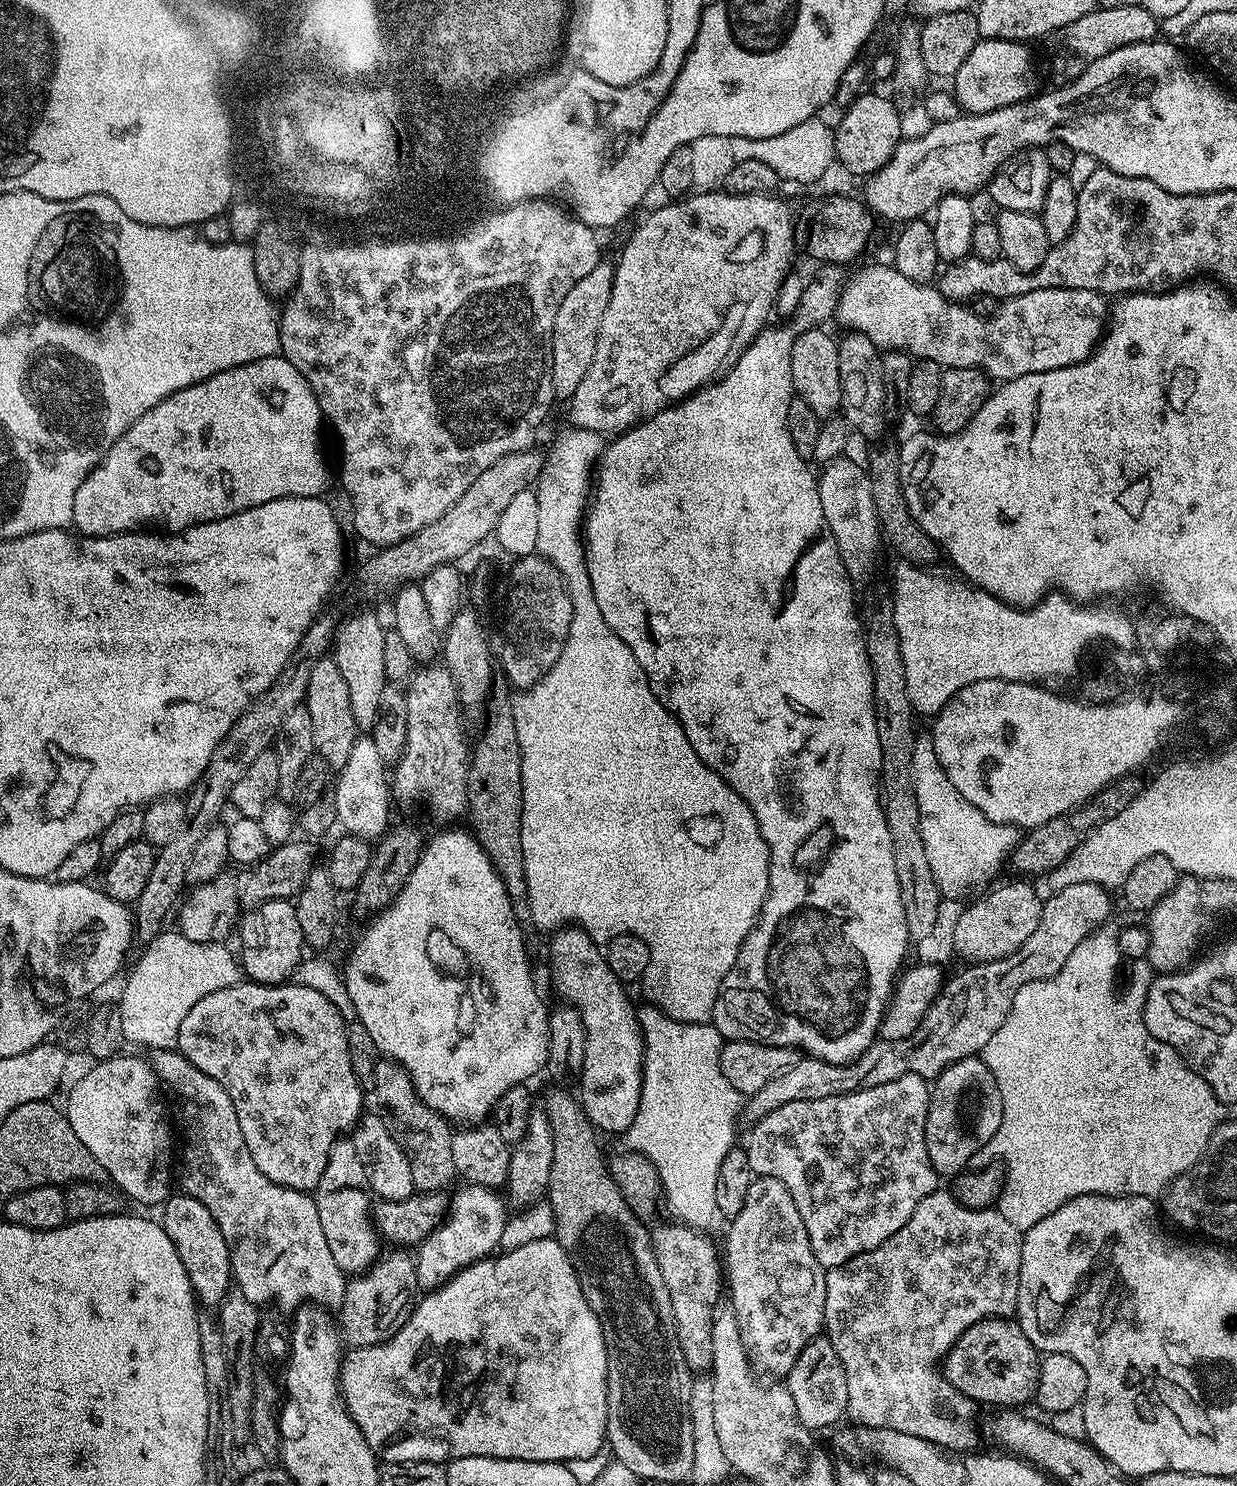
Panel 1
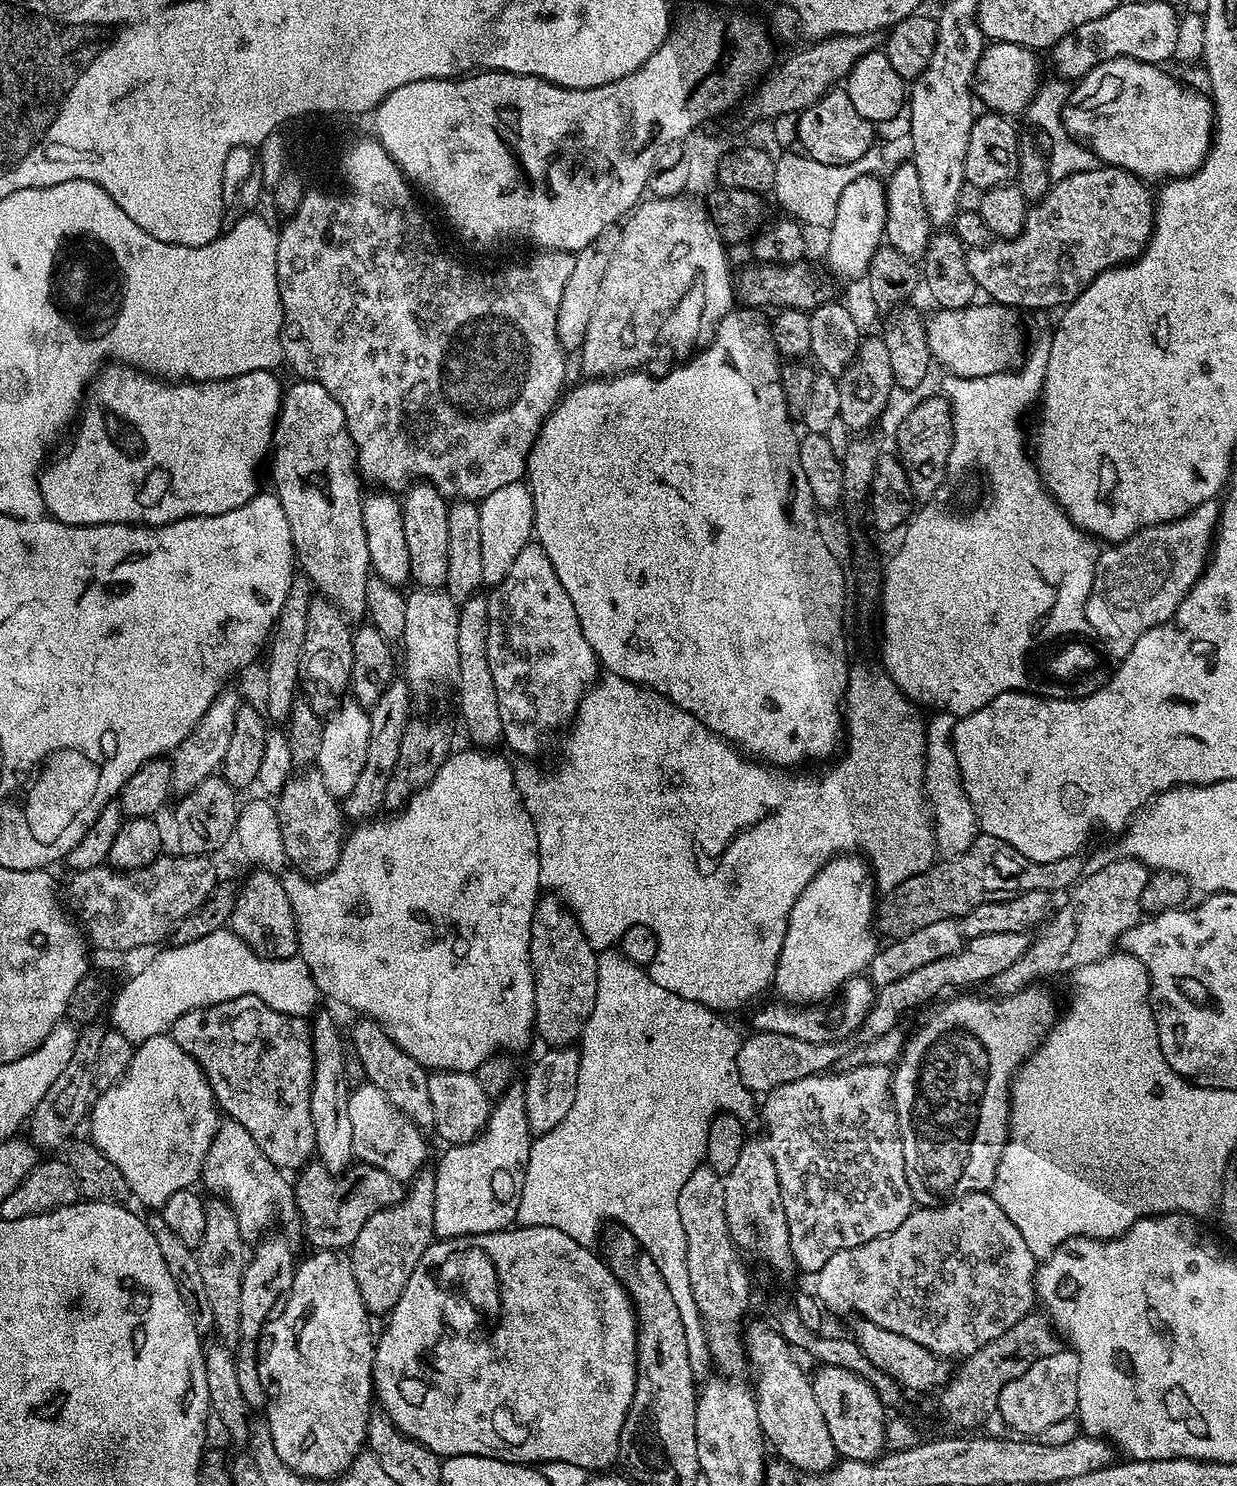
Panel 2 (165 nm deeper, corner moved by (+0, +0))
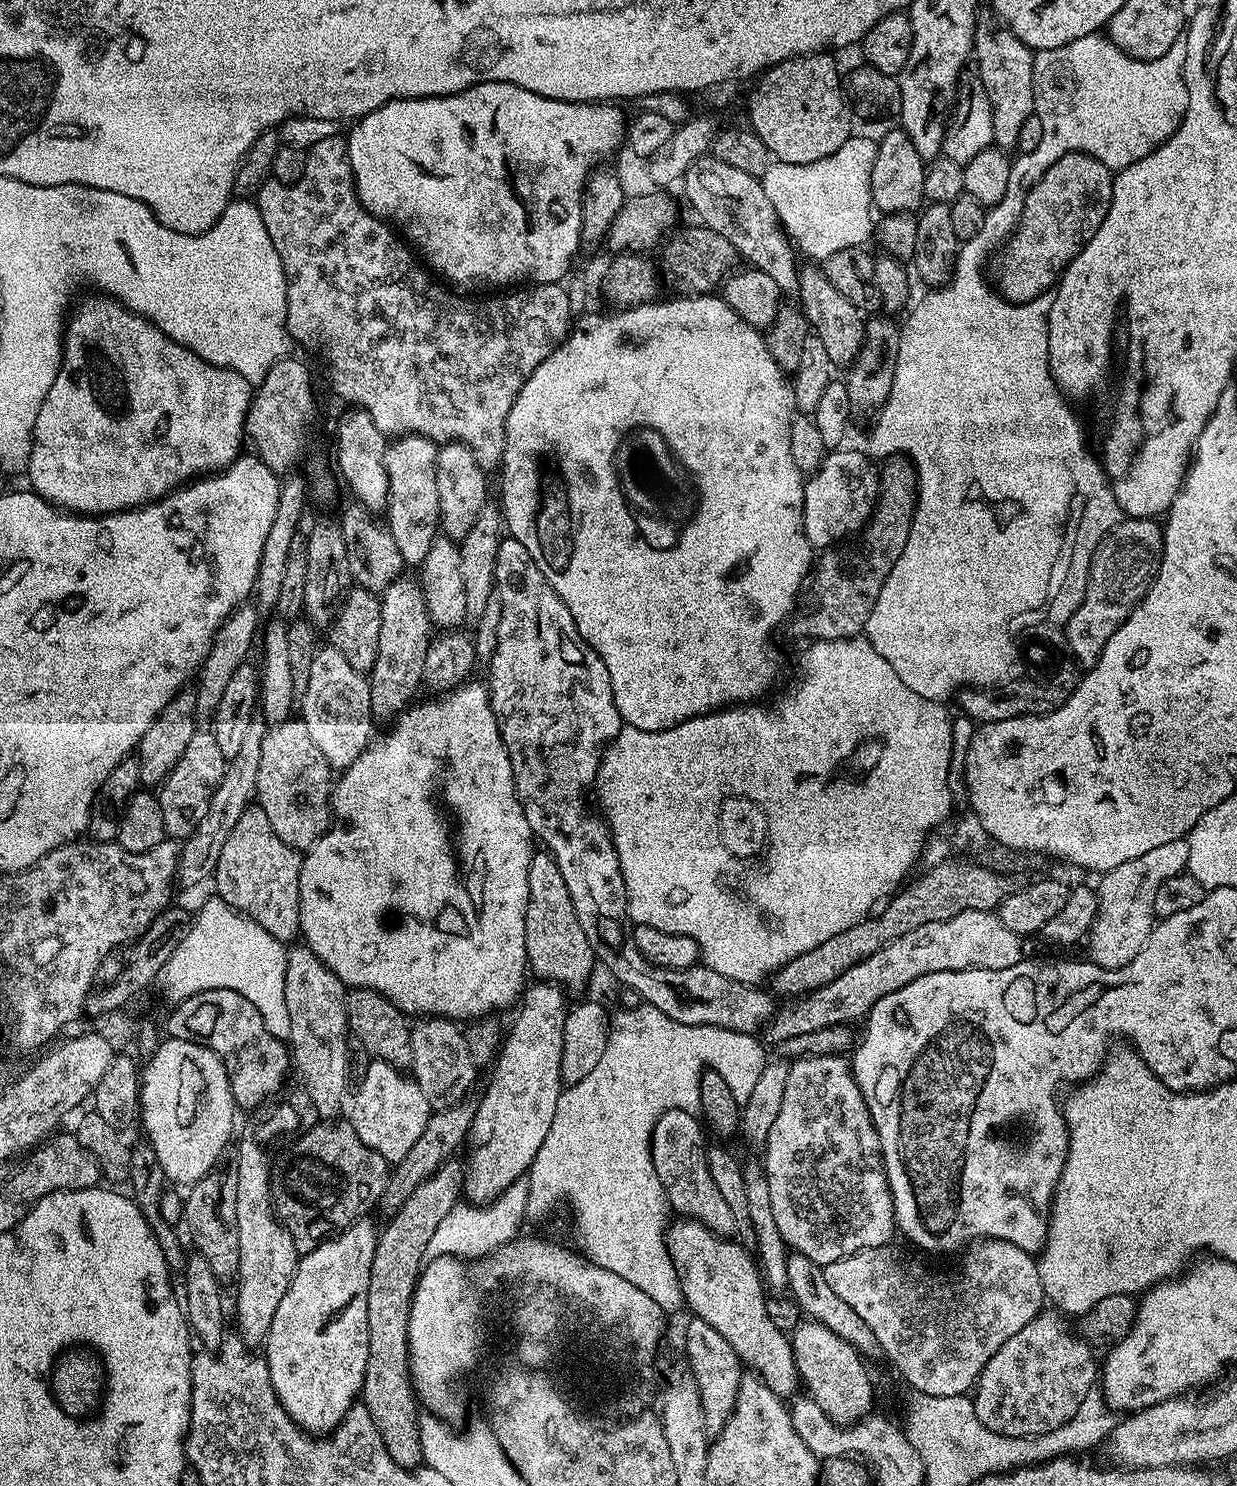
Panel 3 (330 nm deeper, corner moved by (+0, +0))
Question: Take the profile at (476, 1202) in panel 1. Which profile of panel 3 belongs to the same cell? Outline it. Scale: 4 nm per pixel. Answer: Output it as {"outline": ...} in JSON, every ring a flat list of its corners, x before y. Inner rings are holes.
{"outline":[[533,982,525,987,522,999,519,1001,520,1013,512,1024,512,1029,507,1029,500,1045,500,1054,491,1065,492,1077,488,1080,488,1089,484,1097,476,1104,476,1113,470,1133,470,1148,472,1153,466,1159,464,1173,463,1195,471,1203,480,1206,491,1202,505,1192,505,1190,521,1179,528,1172,542,1142,549,1133,550,1124,558,1110,558,1098,562,1091,562,1030,568,1017,569,1001,564,1001,565,993,554,983]]}

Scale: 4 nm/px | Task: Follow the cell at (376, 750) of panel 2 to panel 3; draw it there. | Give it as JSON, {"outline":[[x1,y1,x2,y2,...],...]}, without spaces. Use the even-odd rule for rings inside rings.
{"outline":[[401,578,385,588,380,596,380,613,382,627,378,633,378,658,374,662,372,671,367,677,370,690,370,710,373,721,395,721,396,717,417,699,416,691,421,691,426,666,426,650,430,646,434,635,434,625,430,614,426,610,424,590,415,579]]}

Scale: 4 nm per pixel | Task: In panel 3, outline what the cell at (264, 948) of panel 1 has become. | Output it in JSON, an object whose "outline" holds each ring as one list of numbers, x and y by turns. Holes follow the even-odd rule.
{"outline":[[249,806,235,823,230,838,226,838,226,846,222,846,222,855,218,857,214,873,215,895,235,908,241,916,258,922,266,934,292,942,300,936,298,878,301,859,297,849,286,846,286,842,274,834,274,826,270,826,266,810]]}

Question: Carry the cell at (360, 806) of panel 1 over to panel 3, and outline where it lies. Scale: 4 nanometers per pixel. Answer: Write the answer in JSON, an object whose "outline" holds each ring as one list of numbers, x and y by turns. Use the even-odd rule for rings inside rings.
{"outline":[[324,646,317,649,314,662,310,666,309,685,300,698,300,716,307,723,310,738,317,743,318,750,331,767,338,772,351,767,358,757,368,747,372,735,374,721,370,710,370,690,367,677,356,670,350,662,346,661,344,654,339,654,331,646]]}

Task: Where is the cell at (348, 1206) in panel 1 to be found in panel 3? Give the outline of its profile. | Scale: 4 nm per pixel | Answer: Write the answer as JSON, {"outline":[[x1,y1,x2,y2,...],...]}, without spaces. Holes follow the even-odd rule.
{"outline":[[306,946,288,948,286,958,286,1010,290,1010,290,1034,286,1041,290,1049,290,1060,300,1072,304,1072,304,1088,308,1091,307,1103,318,1110,320,1120,332,1122,337,1119,344,1095,350,1092,348,1057,350,1055,350,1033,348,1030,348,992,345,984,328,969]]}

